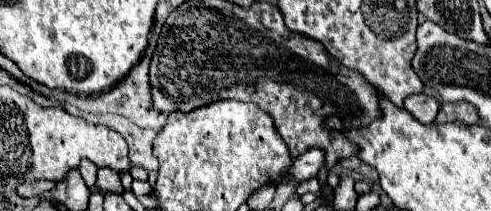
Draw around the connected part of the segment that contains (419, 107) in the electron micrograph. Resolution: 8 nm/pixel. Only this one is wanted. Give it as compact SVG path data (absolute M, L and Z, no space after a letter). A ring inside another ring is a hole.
M421 92L421 94L413 94L405 100L405 110L409 114L413 114L413 118L417 118L421 124L431 124L437 118L439 102L435 96Z

